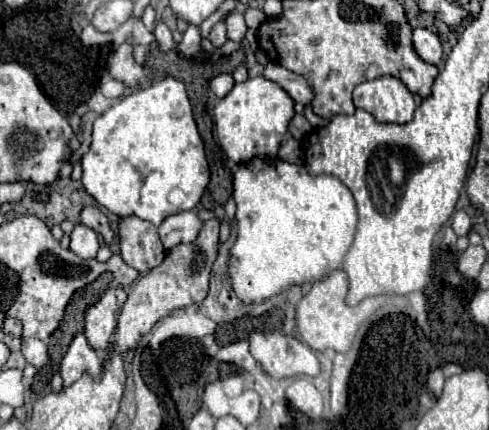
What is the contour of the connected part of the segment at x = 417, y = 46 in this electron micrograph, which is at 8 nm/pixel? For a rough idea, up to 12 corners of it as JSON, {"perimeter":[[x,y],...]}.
{"perimeter":[[426,28],[412,34],[414,50],[428,64],[442,60],[438,36]]}

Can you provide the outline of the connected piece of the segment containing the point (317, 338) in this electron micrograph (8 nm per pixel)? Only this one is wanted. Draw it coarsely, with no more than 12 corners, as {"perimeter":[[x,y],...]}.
{"perimeter":[[342,270],[296,304],[296,332],[312,350],[348,352],[384,300],[346,306]]}

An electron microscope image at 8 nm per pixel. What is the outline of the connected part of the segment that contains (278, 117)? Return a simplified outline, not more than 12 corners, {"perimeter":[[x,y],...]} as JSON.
{"perimeter":[[264,76],[216,104],[216,136],[238,164],[274,158],[294,100]]}

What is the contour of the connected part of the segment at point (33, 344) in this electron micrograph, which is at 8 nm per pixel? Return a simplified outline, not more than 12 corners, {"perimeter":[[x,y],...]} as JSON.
{"perimeter":[[38,338],[22,340],[22,356],[36,368],[48,362],[48,348]]}

